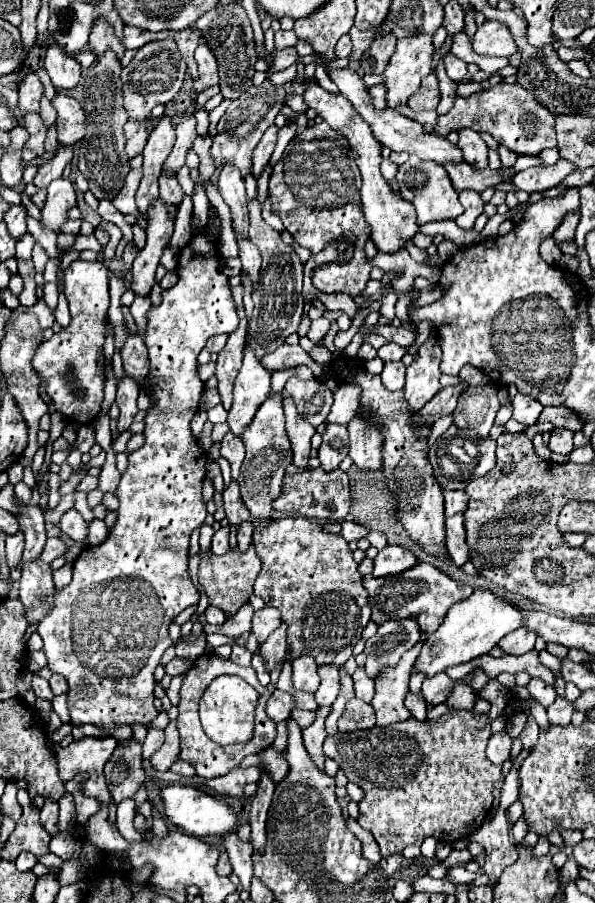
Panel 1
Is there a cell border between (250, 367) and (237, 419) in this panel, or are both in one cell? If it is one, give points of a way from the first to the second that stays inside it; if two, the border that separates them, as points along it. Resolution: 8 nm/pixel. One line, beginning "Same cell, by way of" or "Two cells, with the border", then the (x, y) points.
Same cell, by way of (247, 407)

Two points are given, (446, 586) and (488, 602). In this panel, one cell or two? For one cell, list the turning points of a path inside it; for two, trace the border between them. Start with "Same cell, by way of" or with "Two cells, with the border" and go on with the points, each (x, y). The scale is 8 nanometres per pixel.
Two cells, with the border (428, 637), (434, 631), (437, 631), (438, 627), (445, 621), (451, 606), (458, 601), (463, 601), (470, 597), (474, 589)

